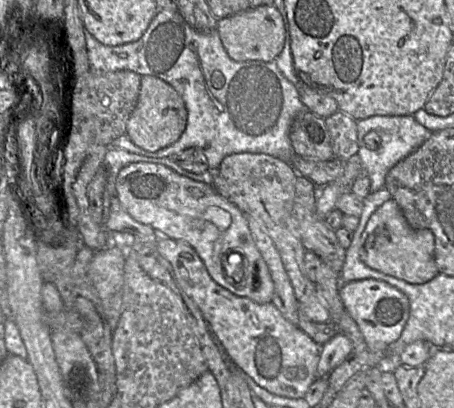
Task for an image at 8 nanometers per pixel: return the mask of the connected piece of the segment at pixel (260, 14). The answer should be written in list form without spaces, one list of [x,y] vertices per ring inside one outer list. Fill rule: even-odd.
[[[274,5],[258,6],[218,20],[217,31],[229,57],[237,62],[274,62],[285,43],[281,13]]]

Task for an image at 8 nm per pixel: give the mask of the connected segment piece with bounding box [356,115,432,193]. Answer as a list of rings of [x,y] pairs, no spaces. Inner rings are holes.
[[[412,115],[411,116],[372,116],[370,118],[358,120],[356,121],[356,123],[357,123],[356,124],[357,136],[359,141],[359,148],[357,151],[356,158],[363,167],[364,174],[366,174],[370,179],[371,193],[384,188],[385,177],[388,171],[399,161],[401,161],[409,154],[411,154],[414,150],[416,150],[418,147],[420,147],[429,138],[429,136],[432,133],[429,130],[427,130],[424,126],[419,124]],[[371,131],[376,132],[379,138],[381,139],[380,146],[375,150],[372,150],[367,146],[362,145],[364,136]]]

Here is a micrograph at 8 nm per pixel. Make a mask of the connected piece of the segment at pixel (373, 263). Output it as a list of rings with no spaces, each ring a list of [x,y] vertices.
[[[388,200],[372,213],[359,241],[360,260],[369,268],[412,284],[423,284],[438,273],[435,262],[435,238],[428,229],[414,229],[406,221],[398,204]]]

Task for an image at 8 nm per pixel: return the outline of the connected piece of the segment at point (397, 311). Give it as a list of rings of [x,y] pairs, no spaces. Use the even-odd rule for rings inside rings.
[[[370,278],[341,283],[338,294],[345,311],[356,322],[370,351],[386,351],[387,346],[400,336],[409,316],[409,301],[403,292],[385,281]]]

